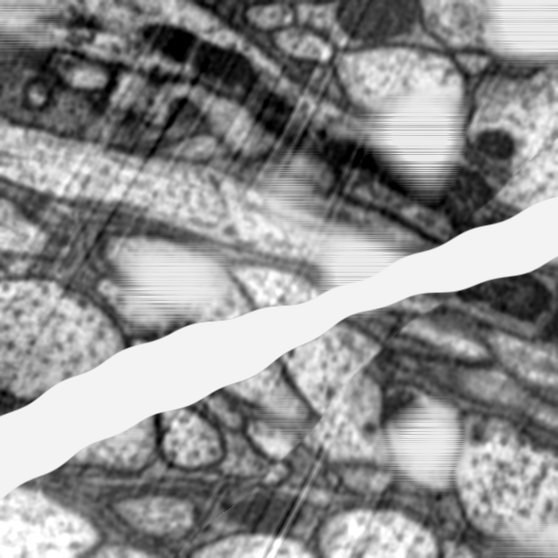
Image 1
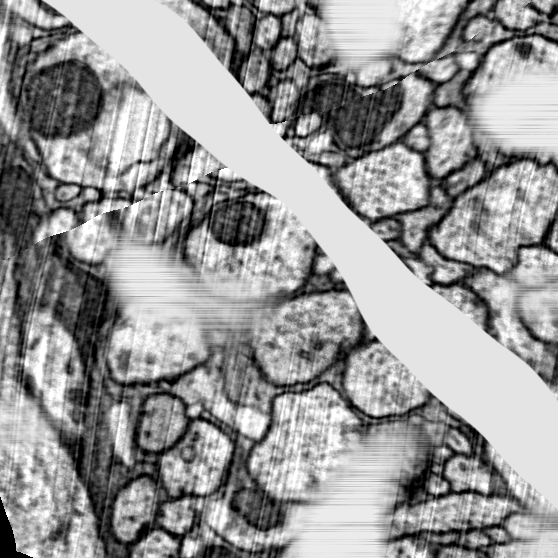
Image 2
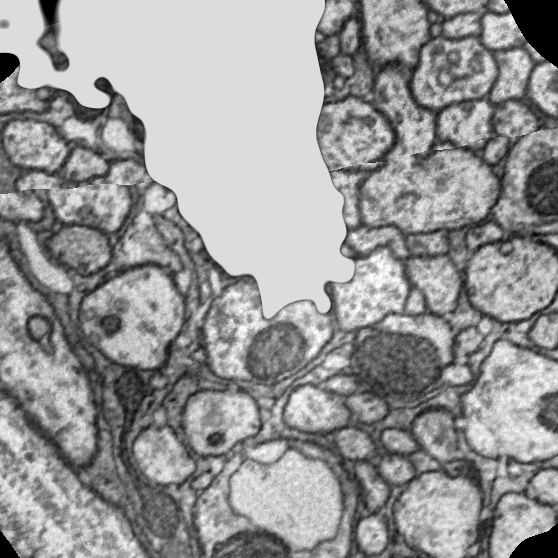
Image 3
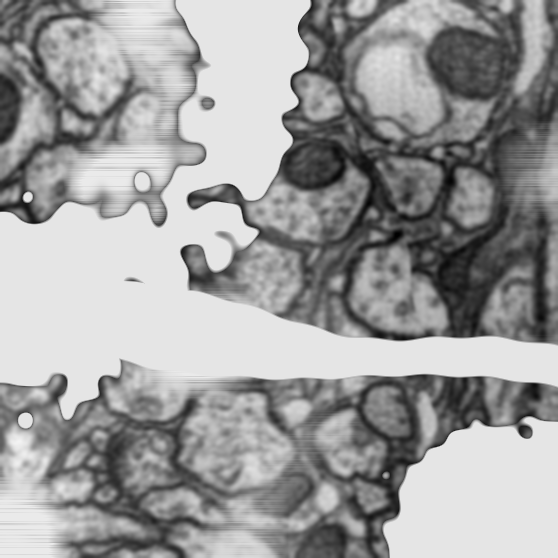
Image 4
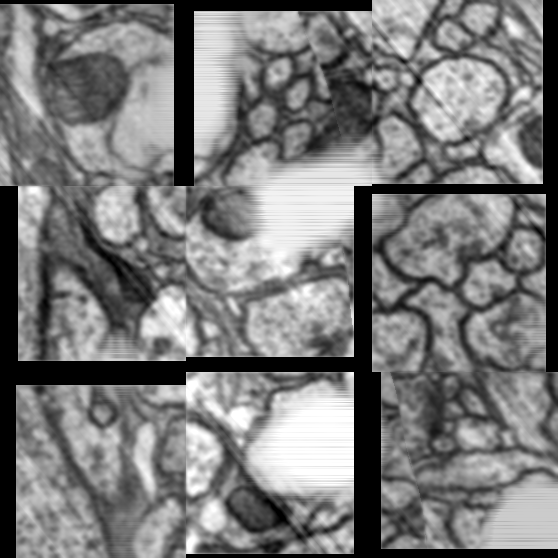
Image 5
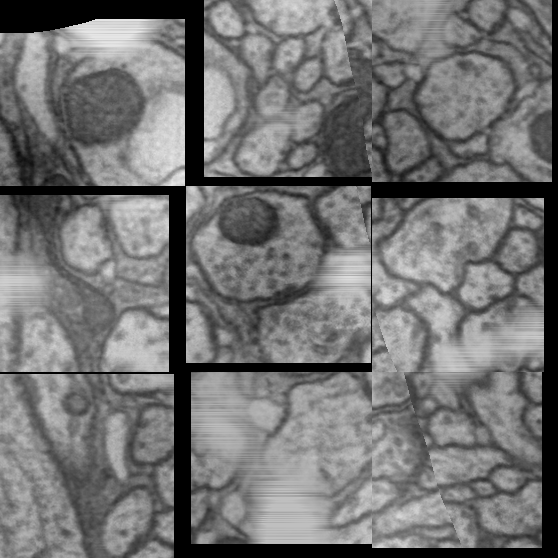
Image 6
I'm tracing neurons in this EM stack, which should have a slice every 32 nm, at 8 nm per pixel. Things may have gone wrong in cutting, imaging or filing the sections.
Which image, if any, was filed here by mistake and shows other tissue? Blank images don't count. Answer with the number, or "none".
1

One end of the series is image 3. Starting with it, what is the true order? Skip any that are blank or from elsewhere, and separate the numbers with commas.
3, 5, 4, 6, 2

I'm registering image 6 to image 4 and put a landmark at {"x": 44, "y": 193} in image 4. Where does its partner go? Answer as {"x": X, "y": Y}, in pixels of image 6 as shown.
{"x": 492, "y": 216}

